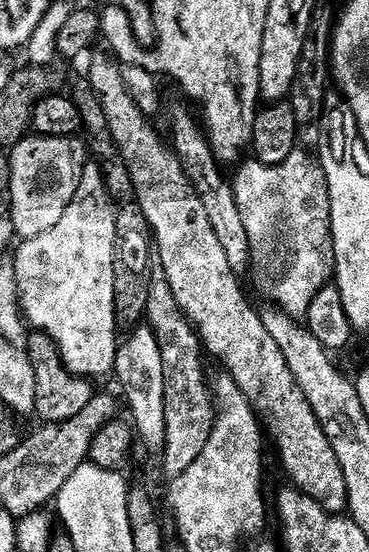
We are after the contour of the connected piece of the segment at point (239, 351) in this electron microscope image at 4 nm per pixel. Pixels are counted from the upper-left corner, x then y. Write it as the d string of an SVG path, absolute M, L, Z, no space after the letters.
M108 56L97 57L89 65L87 80L91 88L97 92L99 103L103 107L103 115L107 117L107 127L111 129L111 139L115 139L117 150L125 161L127 171L133 180L133 196L135 204L141 210L149 225L152 244L155 246L156 260L161 262L163 275L171 287L171 295L175 295L175 303L185 312L185 318L197 330L197 336L206 354L209 353L222 365L224 372L239 387L239 391L249 400L250 407L257 414L264 432L273 440L277 448L277 457L290 477L292 484L315 503L319 503L329 513L344 514L349 508L347 483L343 479L343 467L339 467L339 459L323 431L323 427L312 411L307 398L299 389L287 363L275 341L263 327L258 310L253 310L241 291L241 281L233 273L227 263L226 252L218 242L218 236L211 229L202 200L193 184L187 179L176 153L168 144L161 142L159 134L153 130L154 122L145 117L143 111L136 106L127 87L124 85L122 70L116 60Z

